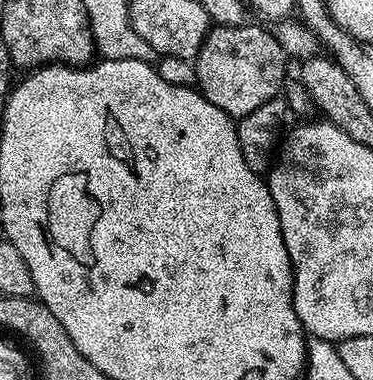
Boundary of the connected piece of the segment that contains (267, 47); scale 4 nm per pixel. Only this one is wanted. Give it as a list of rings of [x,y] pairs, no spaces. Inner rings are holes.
[[[247,21],[241,27],[211,26],[192,60],[197,90],[212,101],[216,109],[231,117],[246,116],[269,99],[279,98],[287,82],[288,56],[277,34],[273,30],[253,27],[252,23]]]

